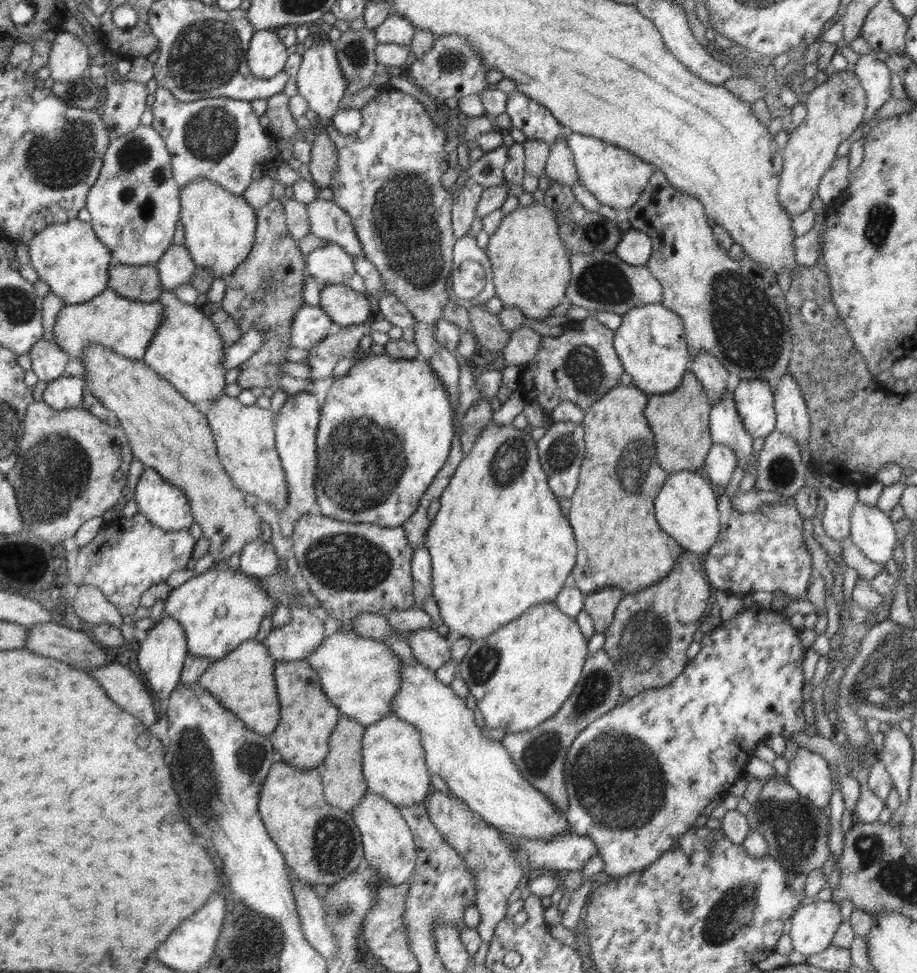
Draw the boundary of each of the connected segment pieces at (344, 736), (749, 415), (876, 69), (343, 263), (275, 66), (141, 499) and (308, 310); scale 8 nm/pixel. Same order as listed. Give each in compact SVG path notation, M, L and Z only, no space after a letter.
M341 715L329 738L327 757L317 770L322 779L325 799L340 810L349 812L360 802L360 799L368 792L367 784L362 770L361 742L364 736L365 726L358 724L354 719Z
M762 379L742 380L733 392L737 413L753 438L766 438L775 429L773 388Z
M875 52L859 56L856 65L850 69L862 84L867 100L865 123L872 123L876 112L892 97L891 72L885 62L880 62Z
M326 243L305 256L306 272L319 281L336 284L349 279L355 272L353 256L340 245Z
M257 30L249 42L247 66L256 78L277 79L286 67L288 55L289 50L274 30Z
M145 468L134 491L139 512L165 531L188 529L194 522L189 498L152 468Z
M304 302L291 322L290 346L307 350L320 346L322 340L328 336L332 323L326 311L319 305L310 306Z

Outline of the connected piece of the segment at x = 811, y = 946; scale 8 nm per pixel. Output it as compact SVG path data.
M834 900L805 903L791 916L789 936L794 950L807 957L831 945L841 925L840 905Z

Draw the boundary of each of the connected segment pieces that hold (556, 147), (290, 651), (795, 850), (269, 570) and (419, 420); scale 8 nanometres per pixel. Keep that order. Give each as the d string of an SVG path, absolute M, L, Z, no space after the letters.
M560 138L550 146L545 174L551 180L556 180L570 187L576 184L575 181L579 181L572 151L568 149L567 142L560 140Z
M289 606L290 622L273 628L263 640L275 661L306 660L307 656L322 644L324 622L321 617L310 614L306 608Z
M781 777L765 780L759 797L751 803L745 817L750 829L765 838L767 854L780 863L789 878L822 869L831 854L827 843L831 827L828 810L814 806Z
M258 537L254 542L246 544L240 553L240 568L242 574L262 580L276 574L279 560L275 547L271 542Z
M369 355L364 360L353 365L345 376L336 377L327 392L323 406L320 408L320 420L316 431L317 450L317 480L315 495L319 513L324 517L333 518L342 522L350 522L354 518L356 523L370 523L383 527L402 527L418 508L421 496L434 480L436 474L448 458L451 442L455 433L454 430L454 410L449 398L449 392L439 379L439 376L430 368L430 365L420 359L393 359L388 355Z

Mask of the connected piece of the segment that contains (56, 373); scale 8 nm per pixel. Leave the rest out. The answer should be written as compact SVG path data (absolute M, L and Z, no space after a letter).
M43 338L29 351L31 369L42 382L49 383L64 376L68 355L58 345Z

